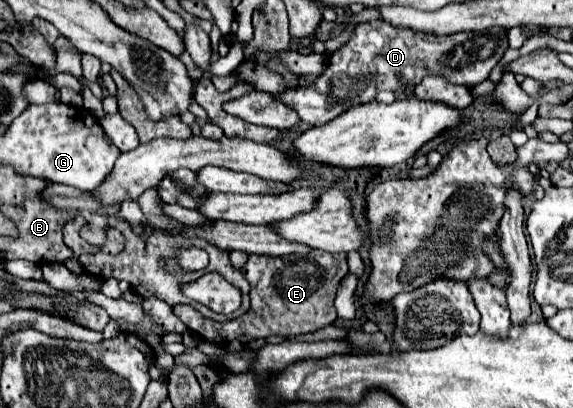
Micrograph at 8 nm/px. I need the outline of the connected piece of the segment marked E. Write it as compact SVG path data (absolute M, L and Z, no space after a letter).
M311 249L305 255L299 253L291 253L291 255L283 255L283 257L269 257L269 255L249 255L249 261L243 267L243 275L251 285L251 309L233 321L225 321L225 323L217 323L213 319L203 317L201 313L193 311L189 307L191 313L181 313L183 305L175 305L173 313L199 337L209 339L215 345L225 345L231 339L239 339L241 343L249 343L249 339L261 339L261 337L271 337L271 335L297 335L297 333L309 333L309 331L317 331L329 323L333 323L337 319L333 301L335 301L335 293L339 289L341 279L347 275L347 261L345 261L345 253L327 253L321 249Z

